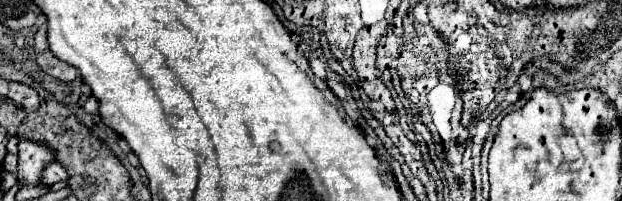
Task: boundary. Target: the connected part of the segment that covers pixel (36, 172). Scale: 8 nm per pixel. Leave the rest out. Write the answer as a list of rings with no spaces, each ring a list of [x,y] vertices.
[[[25,139],[19,141],[19,173],[25,185],[37,185],[43,167],[51,161],[55,161],[55,153],[49,147]]]

